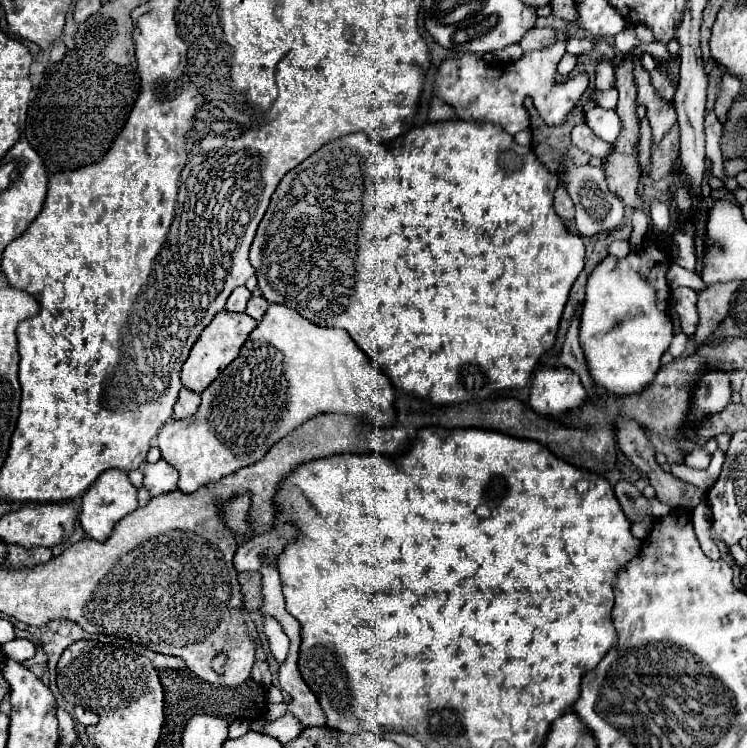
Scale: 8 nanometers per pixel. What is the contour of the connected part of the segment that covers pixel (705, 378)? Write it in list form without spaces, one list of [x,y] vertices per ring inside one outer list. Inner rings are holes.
[[[717,370],[705,372],[697,382],[697,388],[693,390],[689,422],[693,422],[695,426],[699,424],[699,418],[721,412],[729,404],[729,400],[731,400],[729,376]]]

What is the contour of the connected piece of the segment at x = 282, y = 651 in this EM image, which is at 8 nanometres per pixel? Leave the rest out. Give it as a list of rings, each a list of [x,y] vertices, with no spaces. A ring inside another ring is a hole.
[[[265,616],[265,636],[269,640],[269,646],[271,646],[275,660],[281,664],[287,656],[287,650],[289,650],[289,638],[283,632],[283,628],[275,616]]]

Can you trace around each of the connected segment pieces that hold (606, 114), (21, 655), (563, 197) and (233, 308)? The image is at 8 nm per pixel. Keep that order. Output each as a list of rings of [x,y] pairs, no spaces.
[[[595,108],[591,112],[585,112],[585,122],[587,126],[605,142],[615,144],[623,126],[621,126],[621,118],[615,110],[605,110],[605,108]]]
[[[15,638],[15,640],[7,642],[7,644],[3,644],[1,648],[7,654],[7,658],[11,658],[15,662],[25,662],[25,660],[33,658],[35,652],[37,652],[35,644],[31,640],[27,640],[27,638]]]
[[[559,183],[557,190],[555,190],[555,202],[553,202],[553,206],[555,206],[555,212],[563,220],[571,220],[571,218],[574,218],[574,204],[571,198],[569,198],[565,185],[562,183]]]
[[[239,286],[237,290],[231,292],[231,296],[227,298],[227,306],[225,310],[229,312],[245,312],[245,306],[247,306],[247,300],[251,298],[251,292],[245,288],[245,286]]]

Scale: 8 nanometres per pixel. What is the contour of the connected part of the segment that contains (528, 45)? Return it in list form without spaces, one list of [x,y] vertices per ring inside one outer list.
[[[533,28],[529,30],[523,40],[519,42],[519,46],[523,50],[533,50],[533,48],[543,48],[549,40],[553,38],[553,28]]]

